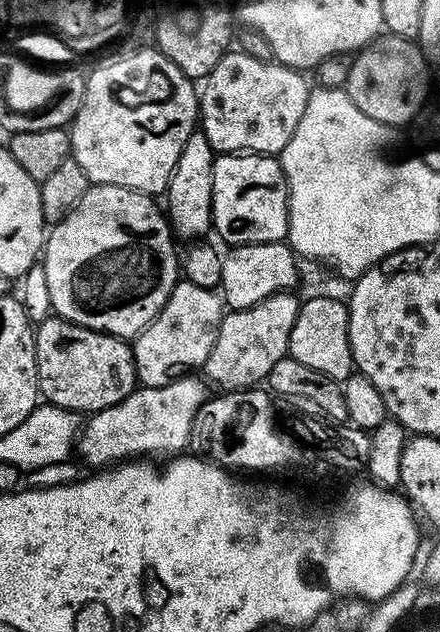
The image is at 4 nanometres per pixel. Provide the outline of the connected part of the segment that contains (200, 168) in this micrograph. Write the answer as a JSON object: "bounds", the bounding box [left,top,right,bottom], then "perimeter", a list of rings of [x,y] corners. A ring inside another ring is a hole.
{"bounds":[167,130,215,242],"perimeter":[[[194,130],[191,138],[183,145],[183,154],[179,154],[179,162],[173,171],[173,177],[167,189],[169,208],[167,219],[172,231],[185,242],[193,242],[198,238],[210,235],[213,226],[213,162],[215,153],[211,142],[200,130]]]}

